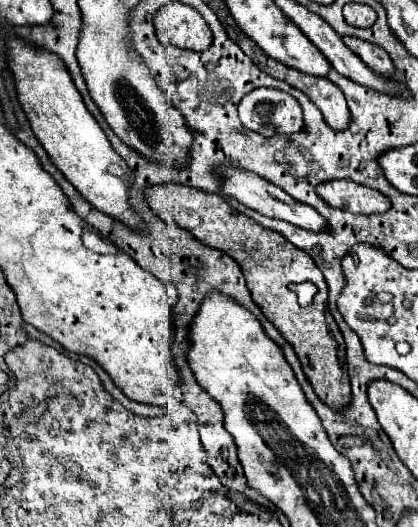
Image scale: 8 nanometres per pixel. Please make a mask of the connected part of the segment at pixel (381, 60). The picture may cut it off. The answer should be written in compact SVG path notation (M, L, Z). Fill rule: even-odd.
M345 36L343 42L345 42L345 46L347 46L349 50L353 50L371 70L375 70L375 72L379 72L379 74L387 74L387 76L391 76L391 72L395 72L395 66L393 66L393 62L391 62L389 54L387 54L383 48L379 48L379 46L371 44L371 42L359 40L359 38L351 38L351 36Z

